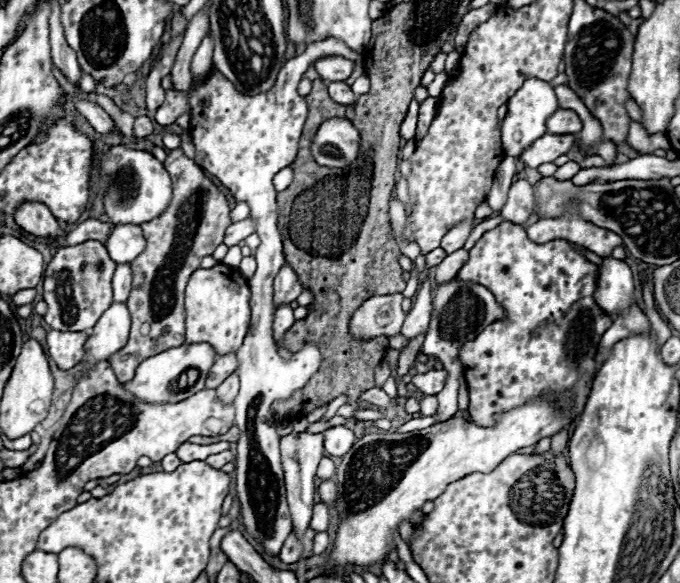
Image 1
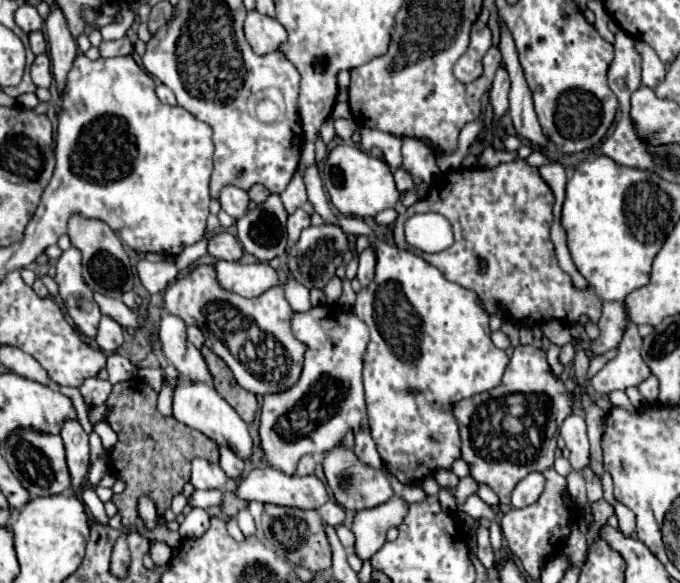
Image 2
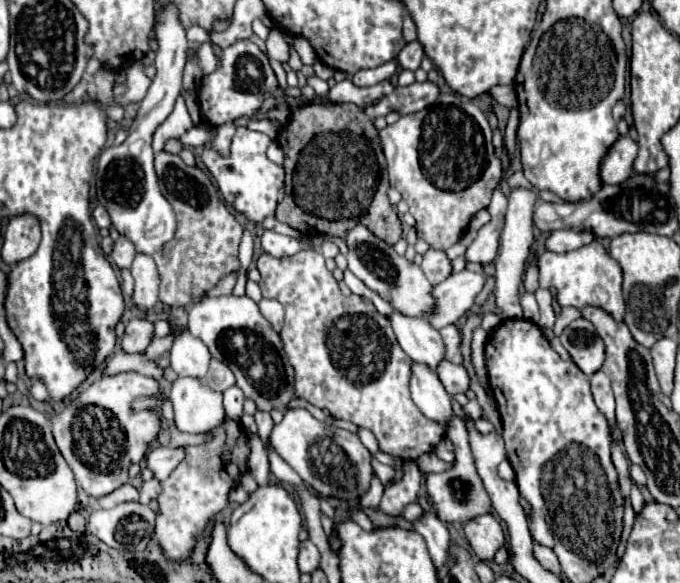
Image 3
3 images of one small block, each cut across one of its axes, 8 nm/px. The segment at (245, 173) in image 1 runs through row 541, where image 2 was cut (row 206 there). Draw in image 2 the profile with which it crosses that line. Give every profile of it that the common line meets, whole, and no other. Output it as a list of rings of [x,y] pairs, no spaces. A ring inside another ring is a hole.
[[[270,194],[266,202],[250,208],[242,218],[238,218],[238,240],[244,250],[260,262],[284,256],[288,244],[286,218],[288,212],[280,196]]]

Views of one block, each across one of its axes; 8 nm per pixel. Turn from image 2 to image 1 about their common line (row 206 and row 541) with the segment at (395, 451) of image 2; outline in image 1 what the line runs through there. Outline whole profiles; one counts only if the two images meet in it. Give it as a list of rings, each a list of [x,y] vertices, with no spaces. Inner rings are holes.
[[[318,532],[314,536],[314,554],[324,554],[330,548],[330,538],[327,532]]]

